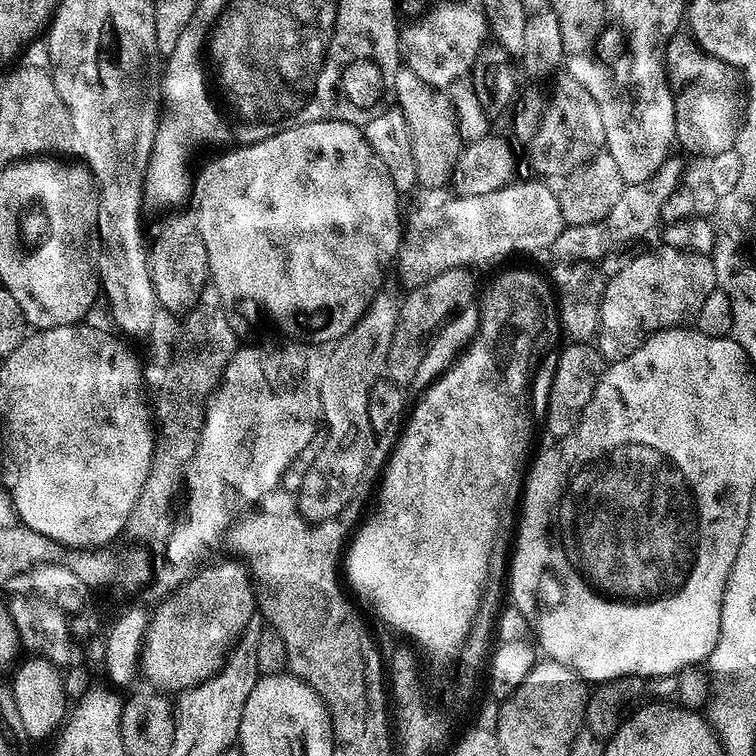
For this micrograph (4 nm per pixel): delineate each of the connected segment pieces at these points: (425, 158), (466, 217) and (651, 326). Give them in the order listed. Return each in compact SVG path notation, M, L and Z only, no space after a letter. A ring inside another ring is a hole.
M406 66L398 70L391 95L396 96L395 107L402 110L402 118L406 118L406 127L410 130L410 150L414 150L414 166L418 170L417 185L421 189L440 188L443 184L445 187L451 181L462 147L451 95L422 82L422 78Z
M540 178L509 182L494 194L451 198L437 208L424 208L406 226L398 253L398 265L409 285L419 286L455 268L492 264L511 252L551 249L566 227L560 197Z
M660 246L657 252L641 251L634 262L622 270L622 274L605 283L600 330L594 337L594 343L605 361L626 358L655 332L695 321L698 310L702 310L708 295L717 288L716 262L711 255L667 246Z

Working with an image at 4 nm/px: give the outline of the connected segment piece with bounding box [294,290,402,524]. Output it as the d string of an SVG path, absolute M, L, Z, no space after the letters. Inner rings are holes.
M387 290L377 292L362 318L341 340L335 341L328 356L328 374L322 384L322 420L326 428L328 424L328 432L323 433L324 445L306 473L302 490L294 496L297 513L310 524L343 517L350 503L357 499L356 491L368 468L368 451L374 448L368 413L370 390L385 375L401 303L399 295Z

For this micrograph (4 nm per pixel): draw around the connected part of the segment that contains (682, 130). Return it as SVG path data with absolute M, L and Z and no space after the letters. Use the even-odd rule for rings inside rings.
M677 31L671 36L664 51L664 73L673 89L679 90L676 97L676 144L686 151L711 158L726 150L736 147L736 136L740 133L742 123L742 76L737 69L713 56L707 56L696 45L687 31Z

